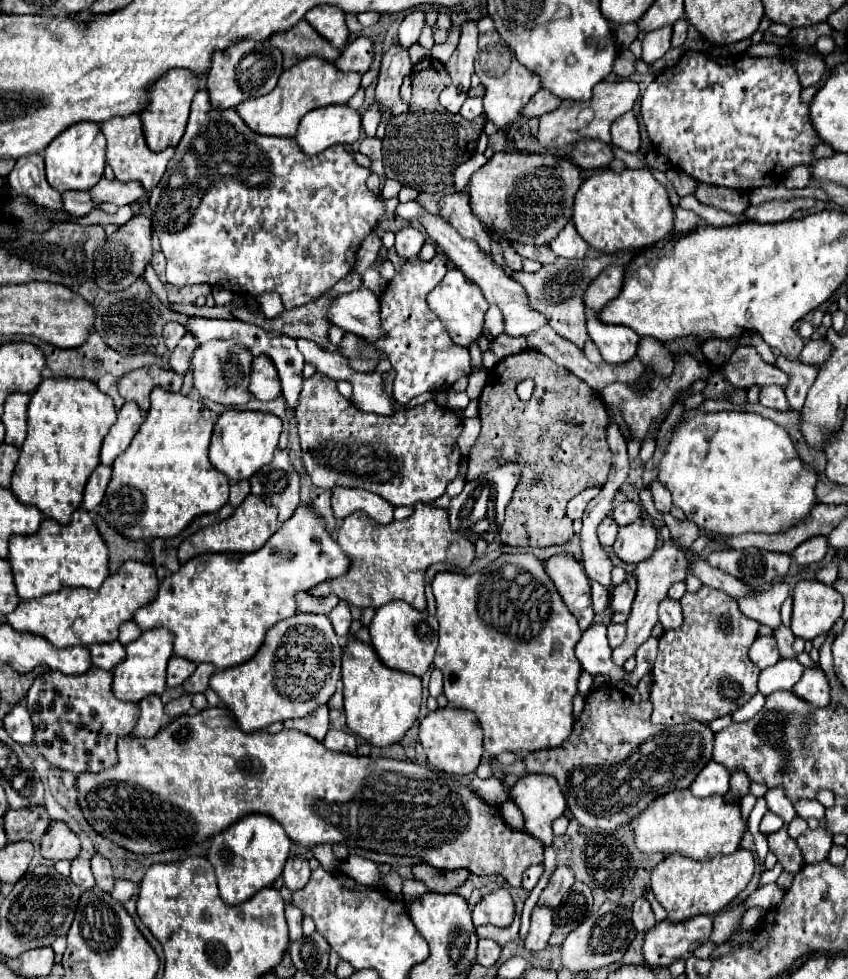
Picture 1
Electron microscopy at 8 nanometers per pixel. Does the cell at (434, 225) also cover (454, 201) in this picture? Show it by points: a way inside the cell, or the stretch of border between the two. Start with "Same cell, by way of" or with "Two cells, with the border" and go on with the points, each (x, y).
Two cells, with the border (436, 212), (447, 223), (450, 223), (462, 238), (473, 240), (477, 242), (478, 246), (483, 247), (485, 252), (491, 252)

